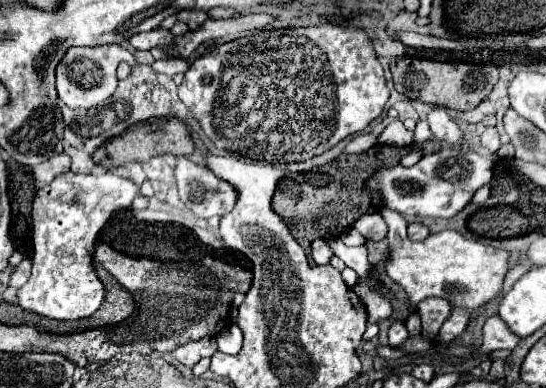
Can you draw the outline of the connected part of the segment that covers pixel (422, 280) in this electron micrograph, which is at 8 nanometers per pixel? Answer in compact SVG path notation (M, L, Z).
M382 210L382 216L388 224L388 244L390 244L386 274L406 290L408 306L412 310L416 310L416 306L428 296L446 298L452 304L454 310L436 336L438 344L450 342L466 328L476 308L500 296L506 274L510 270L510 252L494 248L489 244L489 239L468 238L456 230L444 230L438 234L430 234L422 242L412 242L408 240L408 223L402 215L392 210Z

